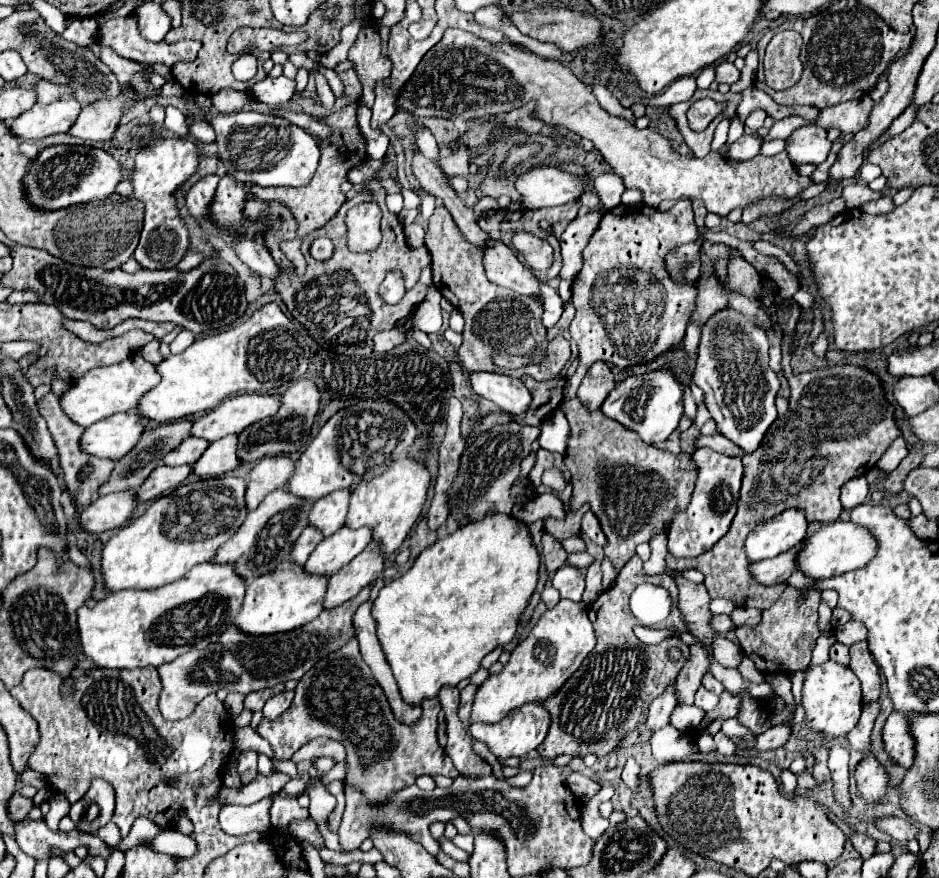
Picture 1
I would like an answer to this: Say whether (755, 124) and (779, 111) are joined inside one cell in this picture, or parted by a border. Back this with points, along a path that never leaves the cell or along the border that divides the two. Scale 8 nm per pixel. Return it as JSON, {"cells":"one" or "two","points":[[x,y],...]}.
{"cells":"two","points":[[745,124],[746,120],[748,119],[748,116],[750,116],[750,114],[755,109],[765,110],[767,112],[767,115]]}

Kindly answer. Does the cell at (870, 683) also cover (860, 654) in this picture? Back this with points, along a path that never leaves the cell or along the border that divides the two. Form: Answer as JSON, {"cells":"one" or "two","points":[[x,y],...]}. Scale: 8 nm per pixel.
{"cells":"one","points":[[867,669]]}

